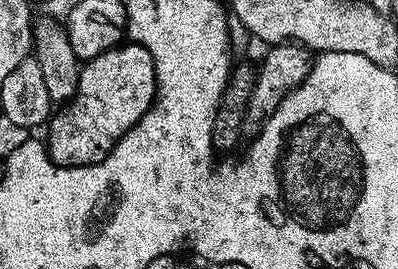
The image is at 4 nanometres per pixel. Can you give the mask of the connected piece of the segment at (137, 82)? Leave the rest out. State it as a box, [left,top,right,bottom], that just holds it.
[47,44,157,166]

